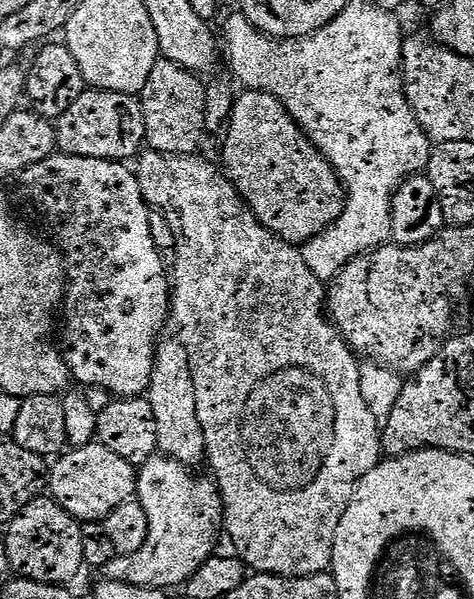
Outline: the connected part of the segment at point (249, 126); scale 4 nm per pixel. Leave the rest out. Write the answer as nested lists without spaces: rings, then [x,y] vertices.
[[[240,91],[226,136],[222,171],[270,232],[293,246],[302,246],[337,222],[343,213],[343,182],[277,98],[264,92]]]

